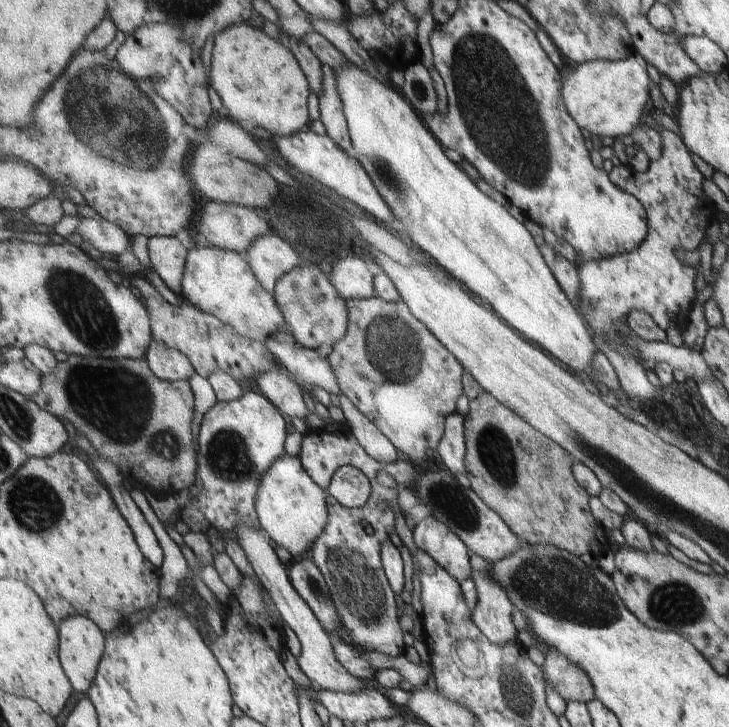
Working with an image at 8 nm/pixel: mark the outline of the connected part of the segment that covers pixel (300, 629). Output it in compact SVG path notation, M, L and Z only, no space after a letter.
M238 525L235 537L240 542L242 549L247 556L247 560L251 561L251 566L255 569L260 582L267 589L271 596L275 599L277 606L285 623L295 632L301 644L300 656L298 664L300 670L313 682L319 685L325 691L335 691L354 695L362 693L366 690L363 679L350 673L338 661L334 646L332 645L332 637L327 634L322 622L317 618L309 603L297 592L292 579L290 578L289 569L279 560L279 556L275 554L275 549L269 544L269 540L264 536L263 532L250 529L245 525Z

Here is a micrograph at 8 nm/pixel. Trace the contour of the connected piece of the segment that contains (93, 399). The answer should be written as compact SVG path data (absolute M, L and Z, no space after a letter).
M69 356L66 361L58 364L55 373L42 376L42 389L33 397L40 407L57 415L60 419L65 418L65 422L70 422L76 430L84 435L92 443L95 450L101 455L108 455L117 466L121 466L125 476L135 476L147 484L155 494L159 492L173 492L189 490L196 482L196 472L198 469L198 450L195 450L195 440L193 440L193 424L195 424L195 396L193 396L192 384L188 380L167 381L159 378L149 366L145 359L112 359L111 357L81 358L81 356Z

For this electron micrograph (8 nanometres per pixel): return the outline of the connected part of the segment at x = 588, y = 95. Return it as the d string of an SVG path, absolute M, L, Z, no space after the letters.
M633 53L628 59L598 60L580 64L572 74L562 78L562 95L569 112L581 128L593 135L613 139L627 136L644 118L643 111L651 108L647 61L641 54Z

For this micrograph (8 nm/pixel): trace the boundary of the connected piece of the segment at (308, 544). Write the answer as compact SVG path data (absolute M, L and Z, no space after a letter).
M299 455L281 457L266 472L257 497L256 507L263 530L293 555L311 549L329 524L328 496L328 492L307 474Z

